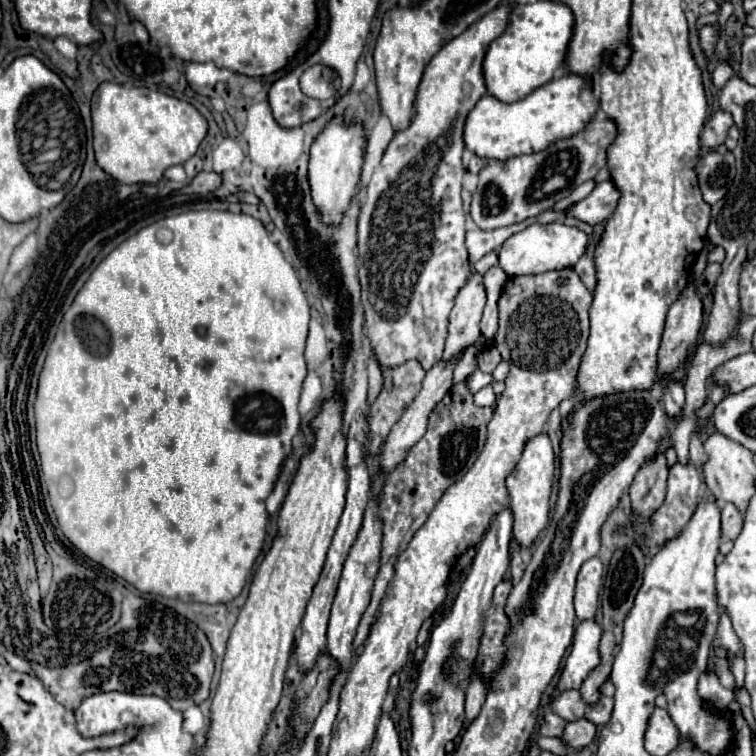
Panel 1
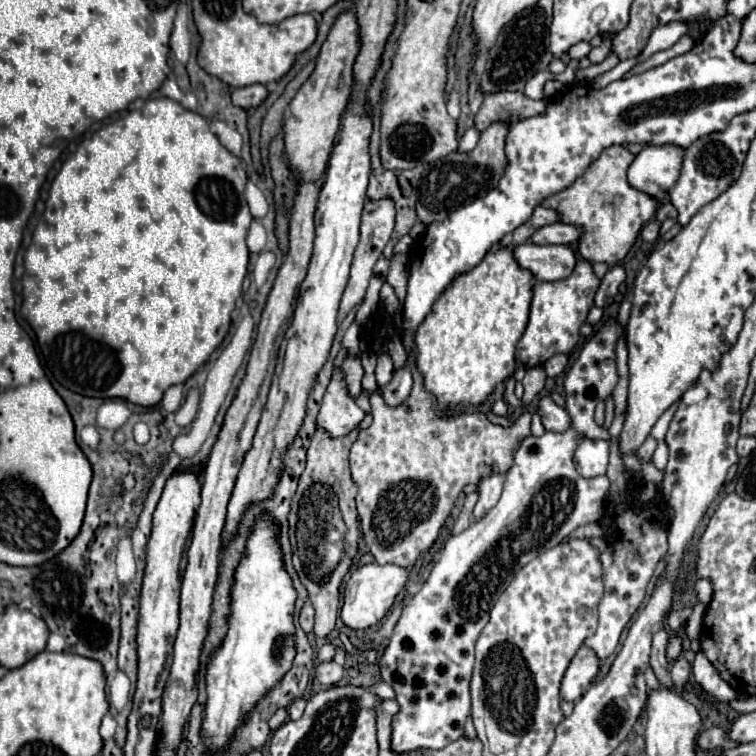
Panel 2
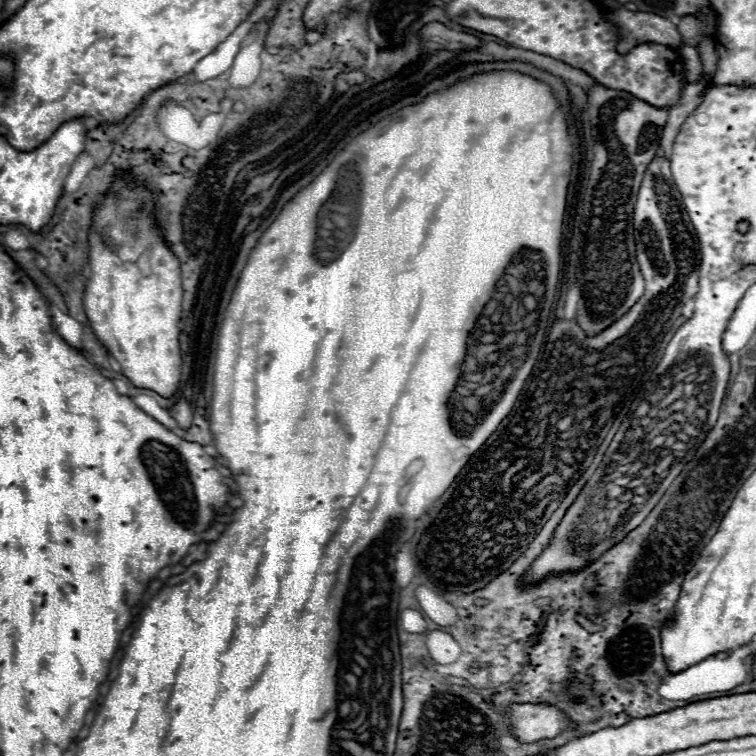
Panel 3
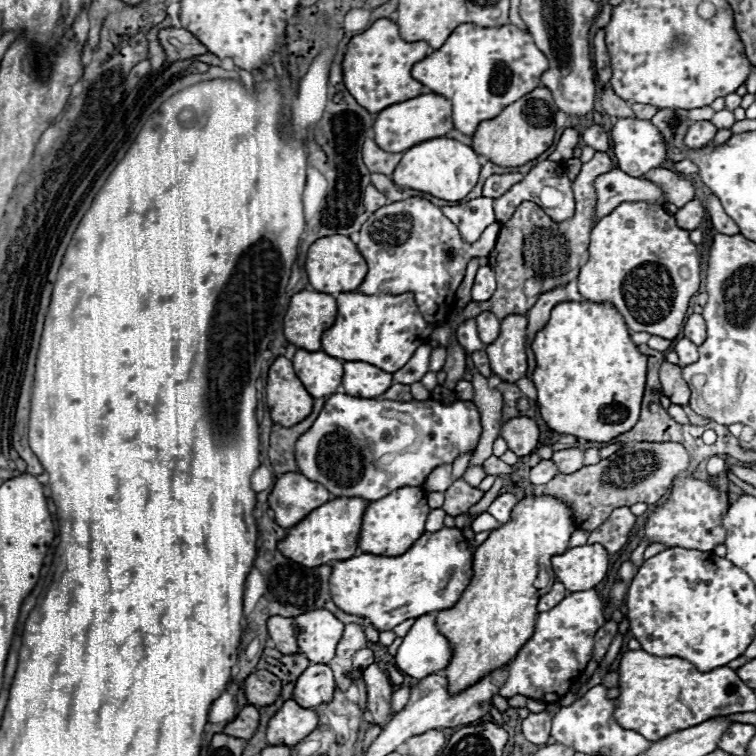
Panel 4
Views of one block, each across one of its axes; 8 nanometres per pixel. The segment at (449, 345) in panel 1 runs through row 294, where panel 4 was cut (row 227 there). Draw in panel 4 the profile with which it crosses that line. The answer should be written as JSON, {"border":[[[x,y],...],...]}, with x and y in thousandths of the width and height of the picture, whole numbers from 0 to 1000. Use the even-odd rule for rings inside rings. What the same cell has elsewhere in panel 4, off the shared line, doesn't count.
{"border":[[[640,259],[614,270],[587,272],[585,280],[590,283],[590,288],[595,288],[606,299],[616,320],[630,320],[638,304],[643,304],[646,296],[656,294],[653,278],[651,278],[651,262],[640,262]]]}

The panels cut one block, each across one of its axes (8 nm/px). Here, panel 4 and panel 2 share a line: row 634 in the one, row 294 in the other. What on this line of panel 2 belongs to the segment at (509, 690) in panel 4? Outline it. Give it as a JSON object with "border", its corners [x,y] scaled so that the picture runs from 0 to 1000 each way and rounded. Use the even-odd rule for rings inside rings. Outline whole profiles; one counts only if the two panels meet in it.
{"border":[[[765,341],[757,362],[738,373],[709,373],[704,381],[701,423],[683,458],[683,471],[693,484],[714,484],[733,468],[754,468],[767,447],[767,431],[775,426],[778,410],[786,405],[786,389],[791,384],[791,365],[783,352]]]}

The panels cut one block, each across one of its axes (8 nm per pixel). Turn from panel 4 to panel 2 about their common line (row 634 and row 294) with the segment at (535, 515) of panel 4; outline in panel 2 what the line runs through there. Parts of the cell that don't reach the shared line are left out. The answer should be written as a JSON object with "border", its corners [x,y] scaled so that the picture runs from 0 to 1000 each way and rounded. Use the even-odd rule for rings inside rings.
{"border":[[[659,328],[656,333],[646,333],[640,339],[640,344],[622,360],[616,362],[608,362],[595,378],[593,384],[577,397],[577,402],[571,405],[569,415],[561,421],[561,426],[556,429],[556,434],[550,437],[550,444],[548,444],[548,458],[550,458],[550,484],[553,484],[553,492],[558,495],[561,500],[561,513],[563,519],[571,519],[577,524],[577,529],[582,534],[587,534],[590,540],[603,540],[603,537],[630,537],[635,532],[643,529],[643,524],[653,516],[653,511],[659,505],[667,505],[669,500],[675,500],[680,495],[680,487],[683,487],[683,479],[680,479],[680,468],[683,468],[683,455],[696,434],[696,423],[698,423],[698,410],[701,410],[701,386],[704,386],[704,370],[701,365],[696,365],[696,360],[690,360],[690,354],[685,354],[685,349],[680,349],[680,339],[675,339],[675,328]]]}

